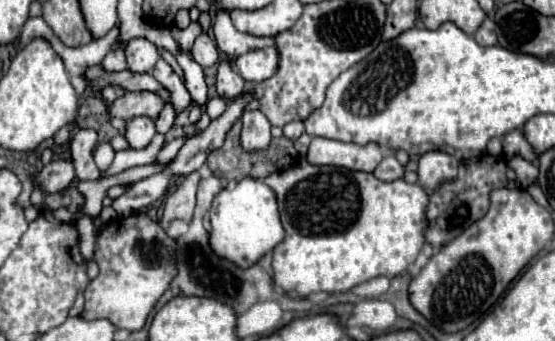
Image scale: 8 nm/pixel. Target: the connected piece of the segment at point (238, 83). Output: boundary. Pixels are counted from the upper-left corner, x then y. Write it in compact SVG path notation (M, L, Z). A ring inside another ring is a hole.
M223 60L217 66L217 94L225 100L233 100L245 90L245 80L241 74L231 66L231 62Z

